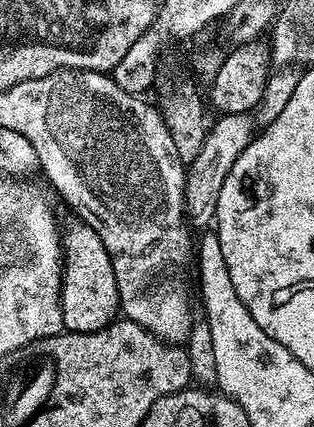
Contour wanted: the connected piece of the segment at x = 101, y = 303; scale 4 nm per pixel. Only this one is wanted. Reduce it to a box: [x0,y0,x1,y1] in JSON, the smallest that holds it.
[59,215,119,332]

